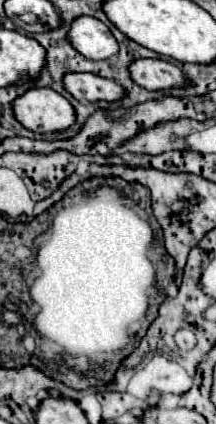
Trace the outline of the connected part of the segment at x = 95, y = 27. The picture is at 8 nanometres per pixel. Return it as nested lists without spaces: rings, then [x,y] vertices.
[[[77,16],[67,32],[69,44],[89,60],[111,58],[119,52],[119,44],[111,30],[93,16]]]

